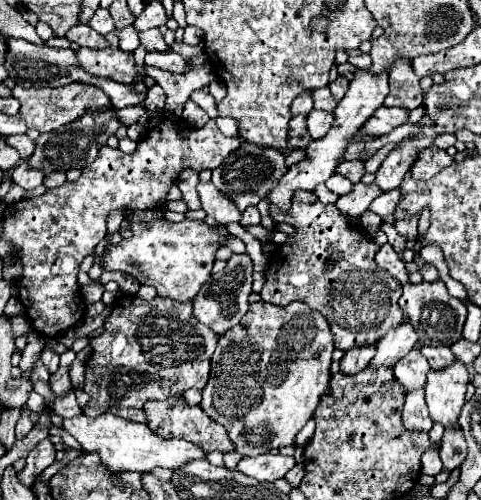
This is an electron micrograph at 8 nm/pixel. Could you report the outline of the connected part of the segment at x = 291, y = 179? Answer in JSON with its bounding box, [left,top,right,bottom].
[267,70,389,212]

